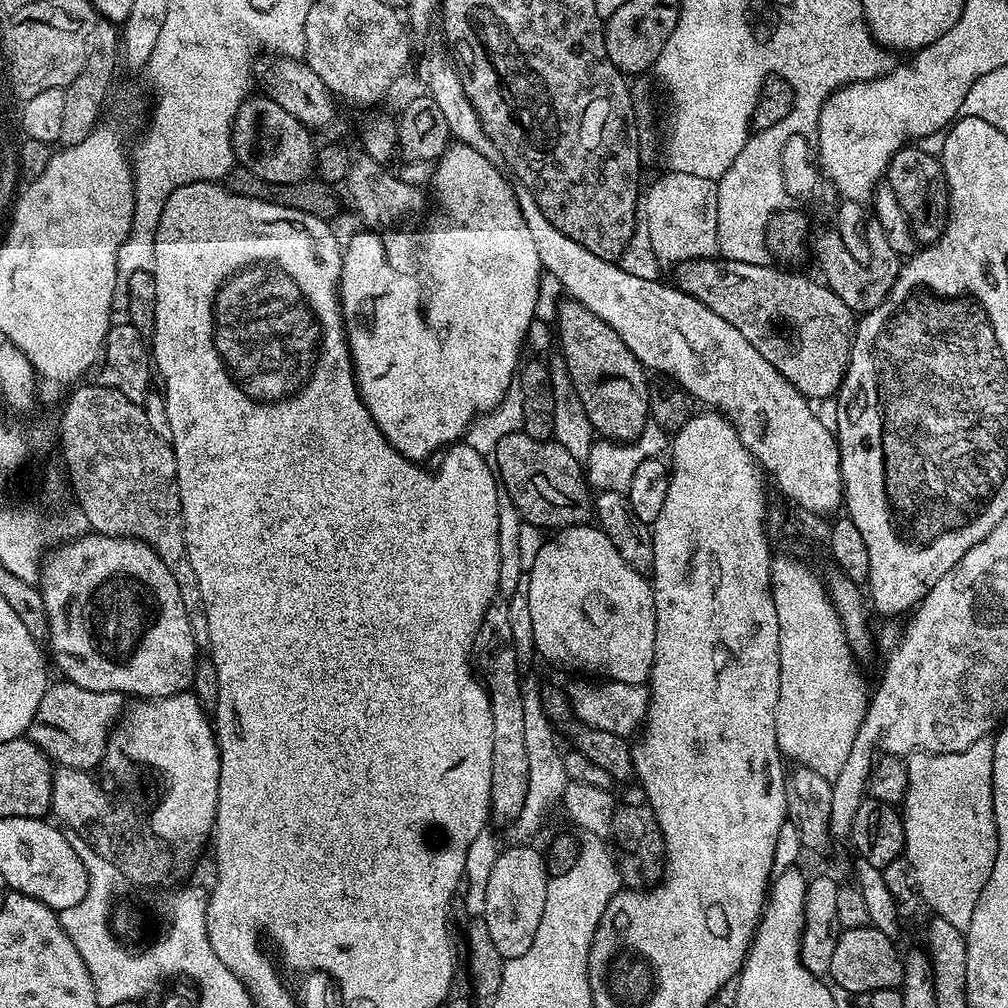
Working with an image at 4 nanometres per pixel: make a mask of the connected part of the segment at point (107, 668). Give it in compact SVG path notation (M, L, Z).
M87 534L64 544L61 548L53 547L43 557L42 567L38 577L40 597L44 603L46 622L48 623L48 639L46 641L50 660L60 667L59 675L69 680L71 684L82 686L86 690L95 692L123 692L132 698L147 698L157 700L163 696L173 696L179 692L187 692L192 687L192 675L196 669L198 659L198 645L194 634L190 630L190 618L186 614L186 606L182 606L182 594L178 594L178 582L174 582L174 574L158 558L158 554L149 544L141 540L133 540L130 536L102 536L99 534Z

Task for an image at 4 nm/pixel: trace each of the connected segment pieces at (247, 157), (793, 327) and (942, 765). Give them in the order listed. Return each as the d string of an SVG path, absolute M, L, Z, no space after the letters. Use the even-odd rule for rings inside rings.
M263 94L257 96L249 95L241 102L240 109L232 118L232 149L236 164L275 184L293 184L309 179L318 159L313 133L278 102Z
M723 258L690 260L687 263L681 263L675 270L675 287L681 292L690 294L698 298L718 318L726 318L734 330L739 330L742 338L782 374L793 386L808 397L809 401L824 400L835 397L840 391L840 384L844 380L844 371L848 368L848 359L852 349L852 334L856 331L858 323L852 308L838 298L823 283L815 284L812 280L807 280L804 276L794 276L790 272L779 272L772 268L771 263L762 265L750 265L747 262L730 261ZM780 323L780 332L772 328L772 324Z
M992 740L974 742L961 752L913 752L907 757L908 789L902 803L903 859L914 870L920 899L950 926L967 933L978 894L994 870L998 834L992 801Z

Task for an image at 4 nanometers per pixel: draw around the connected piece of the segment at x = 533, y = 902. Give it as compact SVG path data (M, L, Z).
M514 846L493 859L490 876L486 884L486 898L484 899L482 919L486 922L490 938L504 960L520 958L530 950L536 940L538 926L541 925L542 914L545 913L546 890L550 877L545 866L543 851L530 846Z

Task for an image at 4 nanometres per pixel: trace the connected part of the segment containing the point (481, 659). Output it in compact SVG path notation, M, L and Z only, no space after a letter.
M497 598L486 606L486 614L482 614L480 629L472 645L474 657L474 672L481 684L486 686L490 710L494 718L494 758L492 759L492 795L491 815L500 820L519 821L524 815L524 803L528 794L528 779L530 778L530 762L526 758L526 726L524 725L524 690L522 687L522 664L516 660L513 631L510 624L508 601Z

